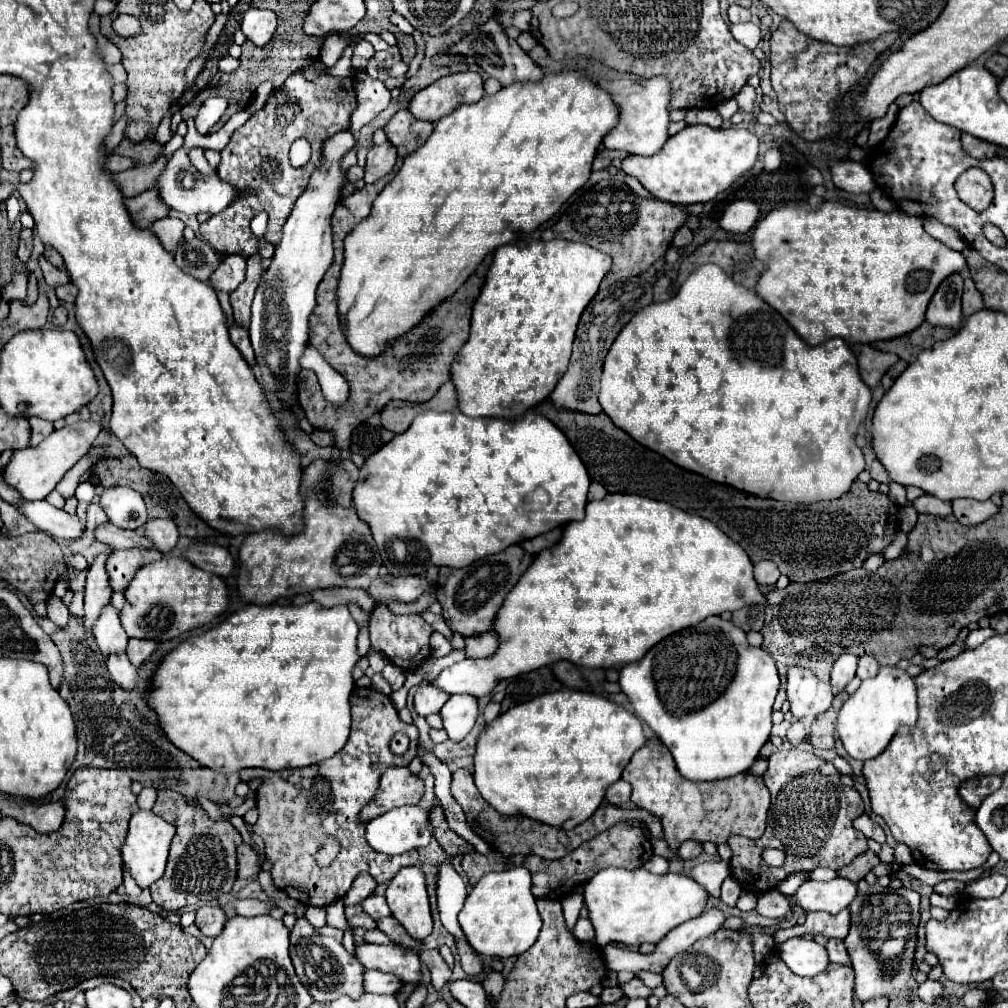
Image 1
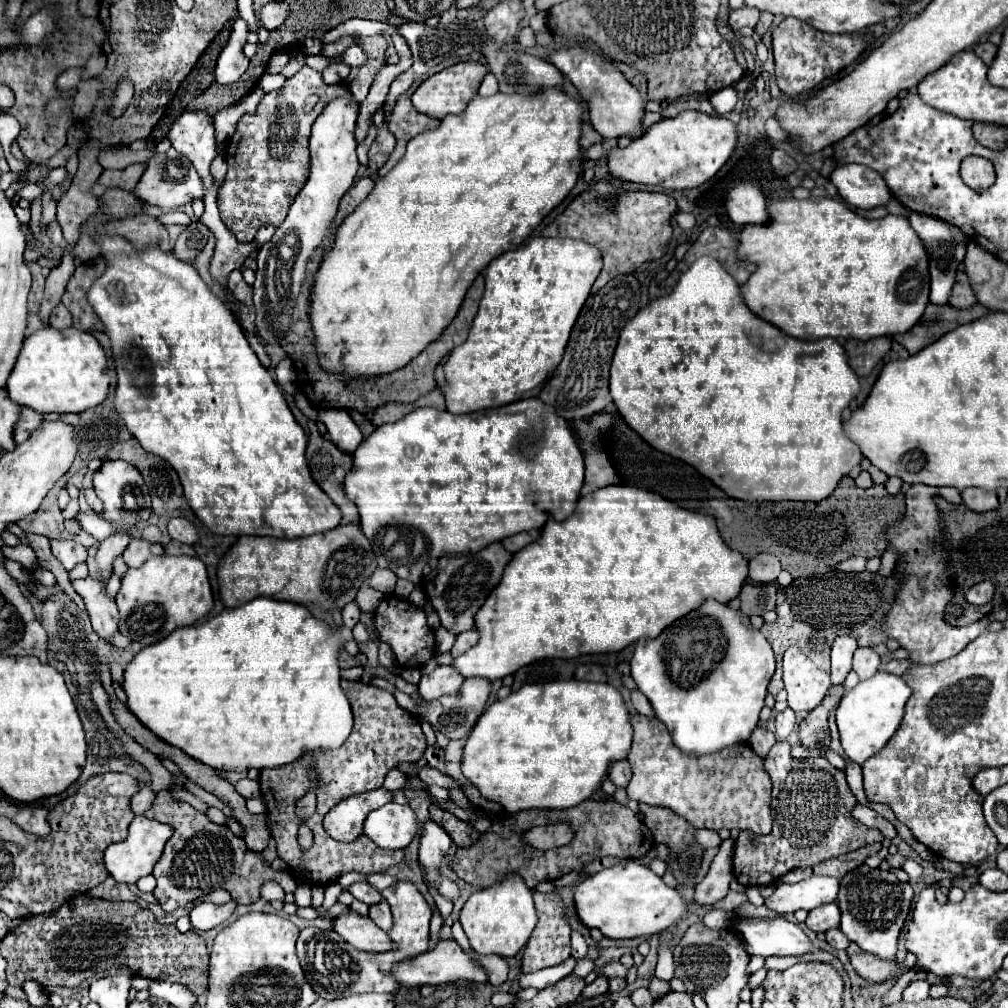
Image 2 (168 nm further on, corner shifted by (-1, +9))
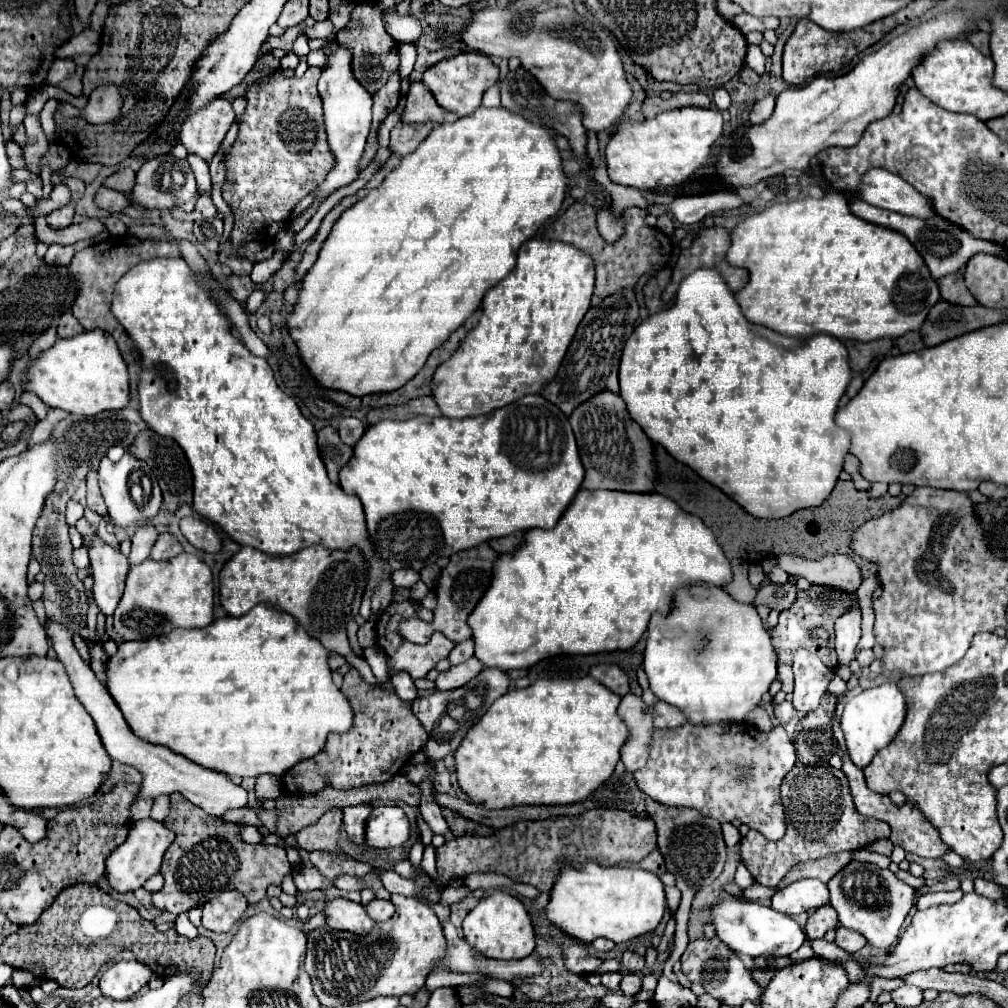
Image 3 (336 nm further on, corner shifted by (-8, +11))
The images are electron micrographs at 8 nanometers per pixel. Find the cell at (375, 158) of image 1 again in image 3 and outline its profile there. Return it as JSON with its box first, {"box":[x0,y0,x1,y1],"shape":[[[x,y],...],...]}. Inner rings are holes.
{"box":[390,122,436,158],"shape":[[[398,122],[390,132],[390,150],[402,158],[412,154],[418,148],[418,144],[434,130],[434,126],[436,122],[426,122],[426,124]]]}

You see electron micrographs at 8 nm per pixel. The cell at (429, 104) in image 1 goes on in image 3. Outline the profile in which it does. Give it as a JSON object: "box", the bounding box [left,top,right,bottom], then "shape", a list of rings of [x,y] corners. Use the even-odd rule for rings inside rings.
{"box":[422,52,498,116],"shape":[[[462,52],[458,56],[452,58],[444,58],[440,62],[436,62],[434,66],[430,66],[424,76],[422,82],[430,88],[430,92],[434,94],[436,102],[444,108],[450,110],[458,116],[470,116],[482,102],[482,94],[498,82],[498,66],[484,54],[478,52]]]}

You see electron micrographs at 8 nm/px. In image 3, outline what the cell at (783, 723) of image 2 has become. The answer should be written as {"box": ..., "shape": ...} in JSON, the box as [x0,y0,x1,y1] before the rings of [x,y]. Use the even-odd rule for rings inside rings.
{"box":[772,700,794,724],"shape":[[[772,700],[772,706],[774,706],[774,718],[780,724],[786,724],[794,714],[794,708],[792,708],[792,704],[788,700],[784,700],[784,702],[774,702]]]}

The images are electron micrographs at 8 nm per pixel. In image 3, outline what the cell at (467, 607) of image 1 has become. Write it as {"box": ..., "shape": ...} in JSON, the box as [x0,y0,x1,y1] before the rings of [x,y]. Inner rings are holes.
{"box":[434,544,498,644],"shape":[[[478,544],[476,548],[468,548],[462,552],[456,552],[450,556],[450,564],[442,570],[442,576],[438,580],[436,596],[438,606],[434,610],[434,630],[440,630],[446,638],[450,638],[454,644],[460,644],[468,638],[472,638],[472,630],[466,624],[466,618],[478,604],[478,600],[484,596],[490,576],[492,576],[492,564],[496,562],[498,554],[488,544]]]}

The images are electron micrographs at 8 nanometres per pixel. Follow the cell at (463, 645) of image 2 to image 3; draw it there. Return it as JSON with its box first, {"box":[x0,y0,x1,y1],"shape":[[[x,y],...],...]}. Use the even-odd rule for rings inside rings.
{"box":[448,640,474,664],"shape":[[[468,640],[468,642],[462,642],[462,644],[456,644],[452,648],[452,652],[448,654],[448,662],[450,664],[460,664],[460,662],[466,662],[468,658],[474,656],[474,642]]]}

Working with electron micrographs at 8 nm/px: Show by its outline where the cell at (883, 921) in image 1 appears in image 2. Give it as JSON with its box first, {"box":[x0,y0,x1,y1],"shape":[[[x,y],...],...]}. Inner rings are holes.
{"box":[837,864,913,962],"shape":[[[863,864],[861,868],[845,874],[841,878],[841,890],[837,896],[837,904],[841,908],[841,932],[853,940],[863,952],[881,958],[883,962],[895,962],[897,940],[903,930],[903,924],[911,912],[913,888],[907,882],[899,882],[895,874],[883,872],[879,868],[869,868]]]}

